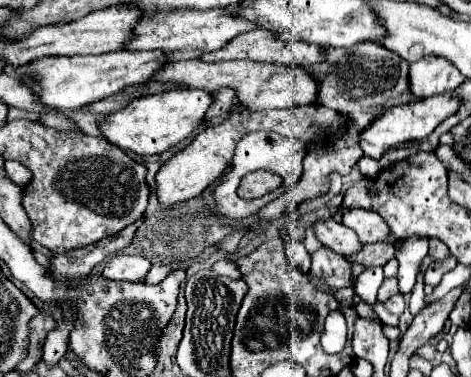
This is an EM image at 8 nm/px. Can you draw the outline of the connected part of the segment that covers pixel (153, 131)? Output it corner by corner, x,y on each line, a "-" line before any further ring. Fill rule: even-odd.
174,89
158,95
146,95
132,99
124,109
106,115
98,123
98,131
104,139
124,151
132,151
136,155
156,155
164,153
170,147
178,145
182,139
192,135
204,123
204,115
212,105
214,97
200,89

